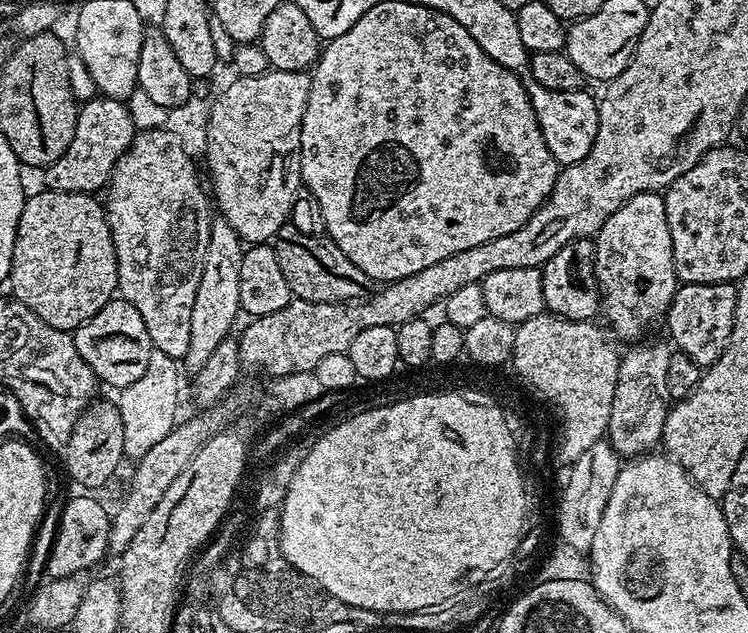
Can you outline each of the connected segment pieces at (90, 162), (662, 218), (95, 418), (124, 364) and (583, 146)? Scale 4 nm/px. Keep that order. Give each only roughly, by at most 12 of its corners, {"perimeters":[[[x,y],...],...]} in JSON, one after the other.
{"perimeters":[[[97,94],[76,113],[53,192],[96,194],[132,144],[129,105]],[[660,192],[594,237],[602,316],[617,341],[667,313],[678,279]],[[93,399],[62,449],[81,489],[100,488],[125,459],[122,414]],[[112,299],[74,339],[97,381],[138,382],[154,351],[142,314]],[[527,89],[557,165],[586,158],[600,110],[588,90]]]}

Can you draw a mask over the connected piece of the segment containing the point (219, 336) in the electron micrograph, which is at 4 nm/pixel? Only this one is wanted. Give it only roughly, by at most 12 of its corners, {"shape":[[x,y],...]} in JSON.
{"shape":[[213,219],[194,311],[195,370],[218,350],[241,315],[239,270],[245,245]]}

